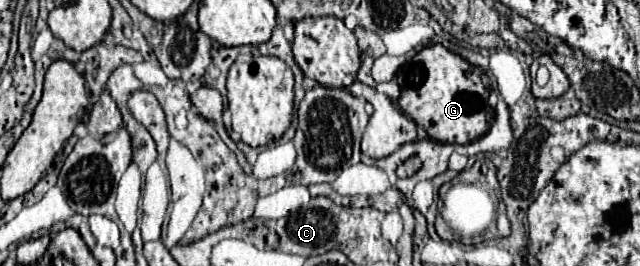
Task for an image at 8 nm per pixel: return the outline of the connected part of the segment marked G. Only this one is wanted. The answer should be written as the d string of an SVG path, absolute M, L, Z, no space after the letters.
M430 45L414 55L404 67L398 69L396 81L402 89L402 111L420 125L430 139L442 143L470 143L490 129L486 121L488 111L488 87L482 83L480 71L466 59L450 53L442 45Z

